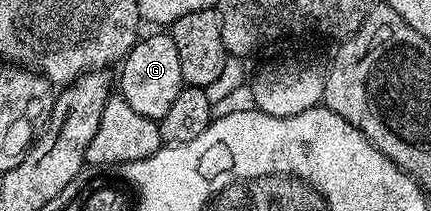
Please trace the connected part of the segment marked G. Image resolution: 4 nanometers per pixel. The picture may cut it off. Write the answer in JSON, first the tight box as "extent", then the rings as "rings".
{"extent":[119,34,183,121],"rings":[[[172,34],[149,35],[138,38],[137,44],[125,54],[119,64],[121,70],[120,98],[135,109],[135,113],[143,113],[143,117],[158,121],[171,109],[175,97],[179,97],[183,86],[183,68],[179,65],[179,49],[175,49]]]}

